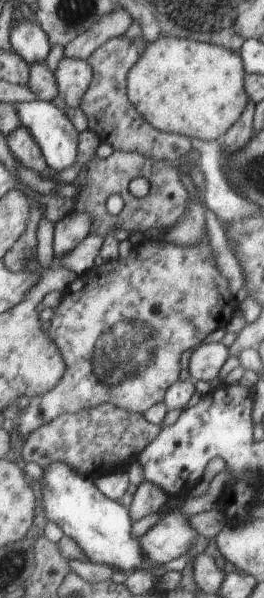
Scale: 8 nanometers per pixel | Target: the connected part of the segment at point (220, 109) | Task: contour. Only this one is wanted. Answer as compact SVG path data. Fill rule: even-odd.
M160 36L155 39L155 42L147 42L146 47L144 47L144 53L140 55L140 59L132 65L132 69L128 71L126 75L127 83L127 97L130 99L132 106L139 112L139 115L143 117L147 123L150 123L152 127L158 129L159 131L166 131L167 133L179 134L192 139L200 139L202 141L216 141L221 140L224 133L238 121L244 107L248 105L248 95L244 89L244 77L245 70L243 67L242 59L238 51L232 51L226 46L217 45L214 43L205 43L198 41L191 41L190 39L183 39L173 36Z

